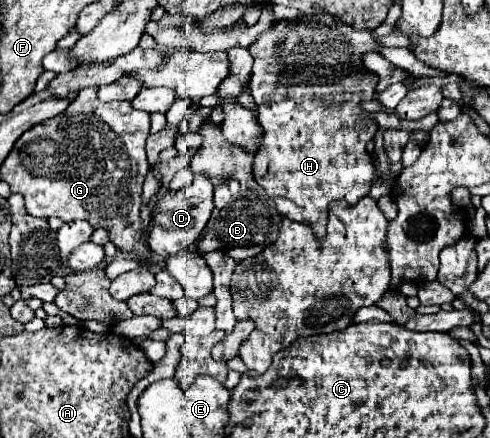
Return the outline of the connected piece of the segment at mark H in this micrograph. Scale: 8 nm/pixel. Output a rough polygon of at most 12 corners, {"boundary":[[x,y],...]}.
{"boundary":[[279,21],[249,47],[265,131],[253,175],[327,233],[377,125],[355,69],[373,31]]}

